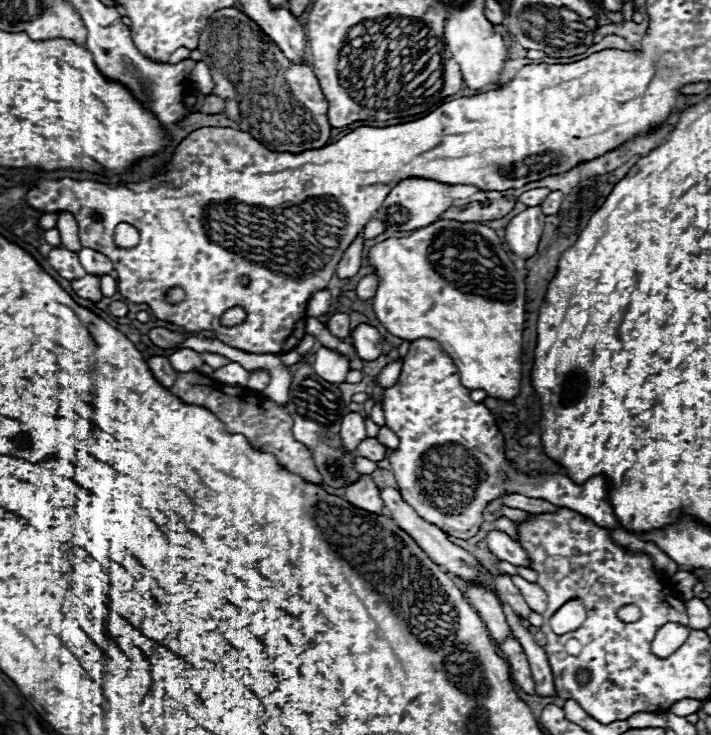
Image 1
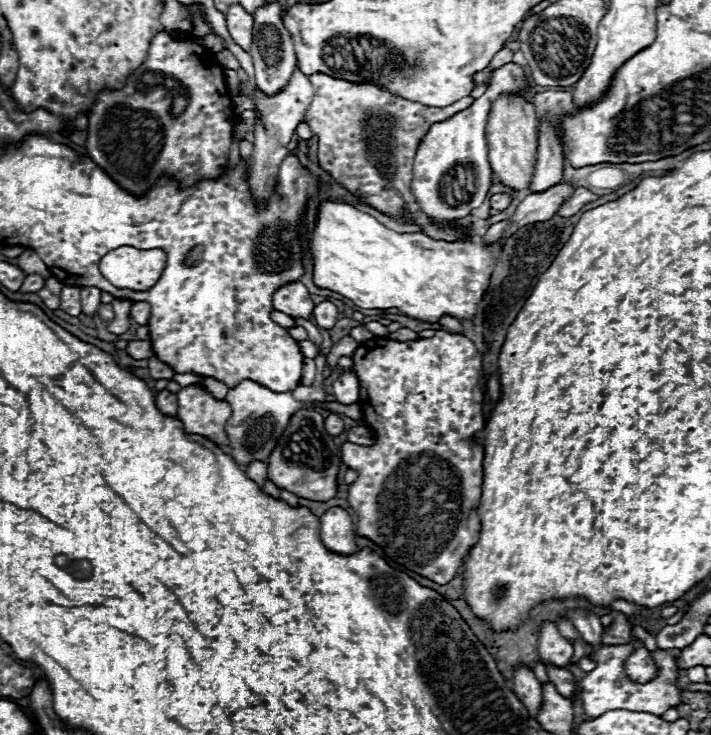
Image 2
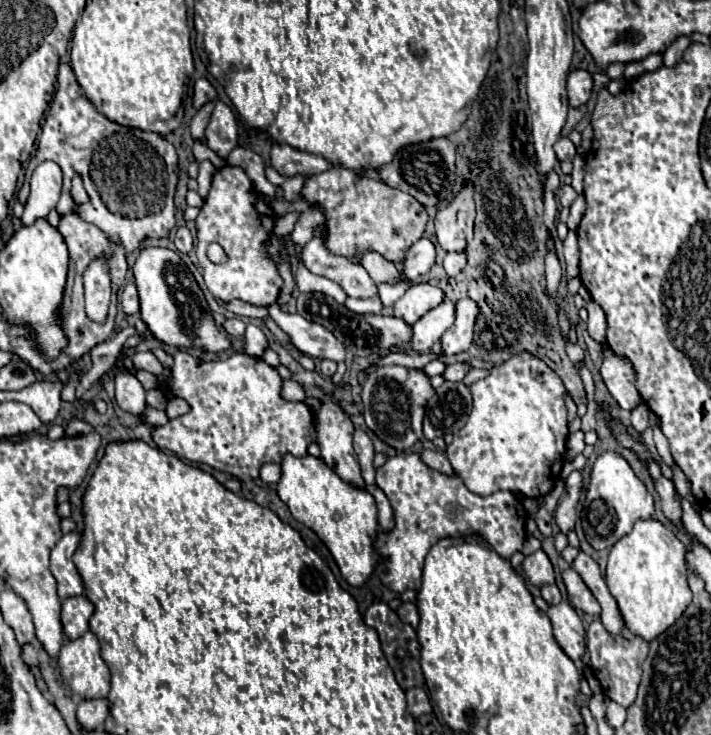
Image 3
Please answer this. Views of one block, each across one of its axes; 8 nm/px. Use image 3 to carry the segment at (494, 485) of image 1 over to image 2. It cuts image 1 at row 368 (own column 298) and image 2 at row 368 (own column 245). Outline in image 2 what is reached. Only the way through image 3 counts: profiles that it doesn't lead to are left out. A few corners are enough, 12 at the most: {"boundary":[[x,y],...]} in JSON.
{"boundary":[[352,354],[356,534],[436,584],[480,532],[482,356]]}

